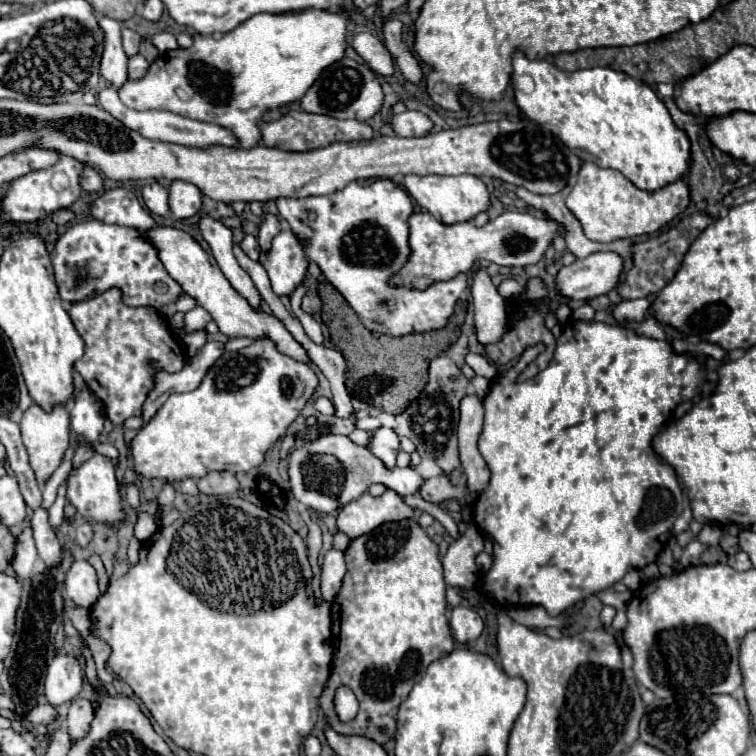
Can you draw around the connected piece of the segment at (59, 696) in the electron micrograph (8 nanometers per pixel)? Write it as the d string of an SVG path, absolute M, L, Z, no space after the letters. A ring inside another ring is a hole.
M58 654L46 674L46 690L44 696L48 704L60 706L68 700L74 700L82 688L82 668L78 660L68 658L66 654Z

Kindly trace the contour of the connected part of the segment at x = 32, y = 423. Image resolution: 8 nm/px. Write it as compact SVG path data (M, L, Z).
M32 404L20 422L20 430L22 430L22 442L28 450L30 456L30 466L36 474L36 480L48 480L52 476L52 472L60 466L62 456L68 448L68 438L70 438L70 412L66 410L66 406L56 404L50 412L44 412L44 408L40 408L38 404Z

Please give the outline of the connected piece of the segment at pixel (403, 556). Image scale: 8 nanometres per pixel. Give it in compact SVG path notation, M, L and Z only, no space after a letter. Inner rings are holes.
M416 520L386 522L374 532L352 540L346 550L348 572L344 576L342 588L334 602L332 612L332 644L336 648L332 658L332 674L328 678L328 688L320 696L320 706L330 720L336 720L332 708L332 692L340 686L348 686L360 702L360 710L350 722L330 722L338 734L346 736L366 736L380 746L394 738L396 732L396 712L402 700L410 694L412 686L424 668L454 650L452 632L446 618L446 584L442 576L442 564L438 558L438 546L426 536Z

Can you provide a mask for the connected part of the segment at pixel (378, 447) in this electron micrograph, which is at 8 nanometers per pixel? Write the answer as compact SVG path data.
M378 428L376 432L372 432L370 452L376 458L380 458L386 468L394 468L396 466L398 450L400 450L400 440L398 440L394 430L390 430L390 428Z

